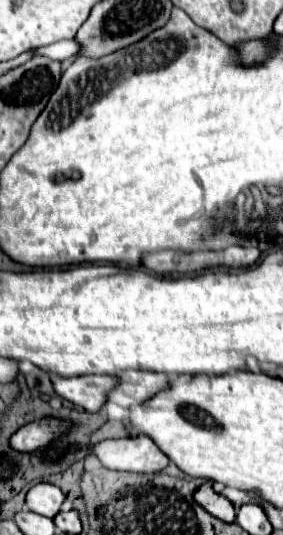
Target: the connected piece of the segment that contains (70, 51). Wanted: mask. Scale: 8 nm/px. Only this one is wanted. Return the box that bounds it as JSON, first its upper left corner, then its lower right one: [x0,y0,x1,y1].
[32,39,76,61]

